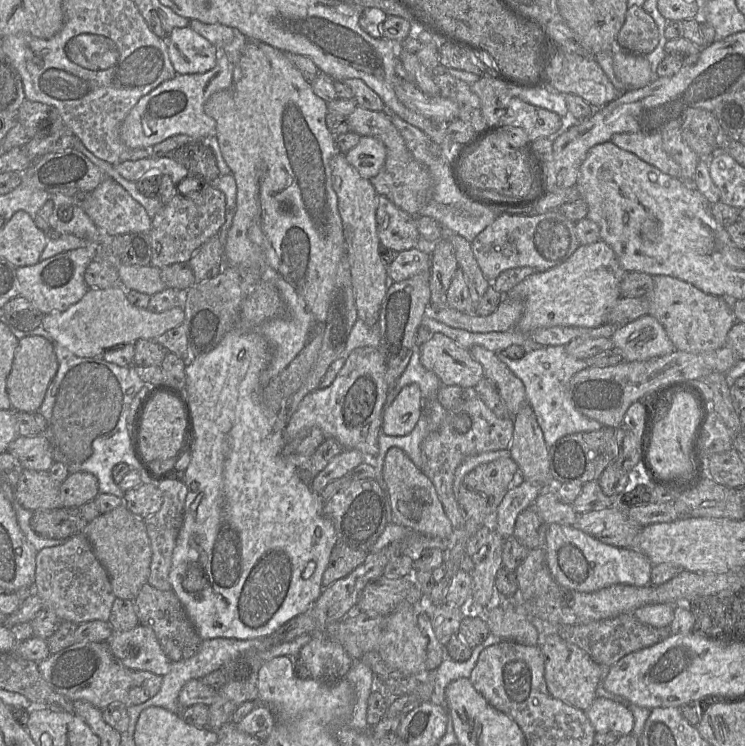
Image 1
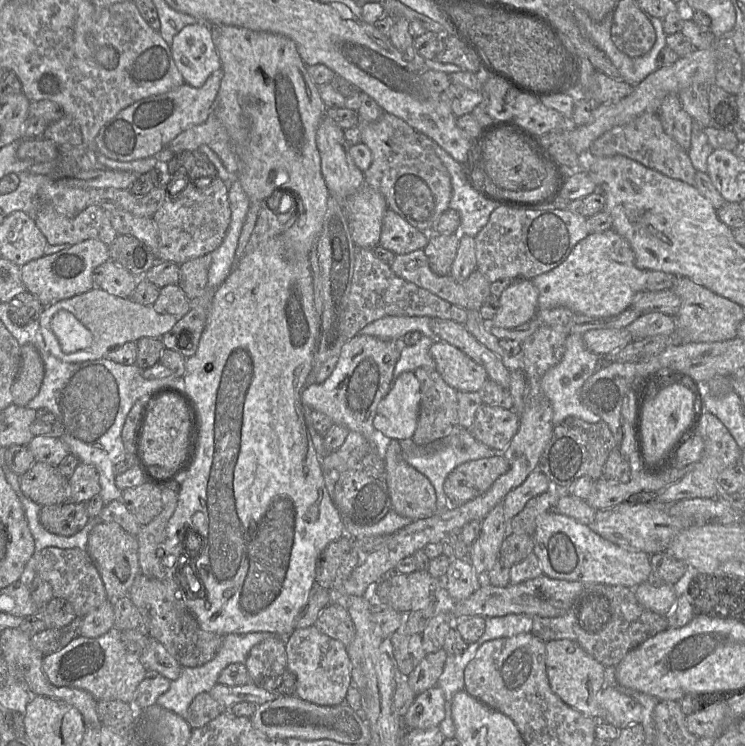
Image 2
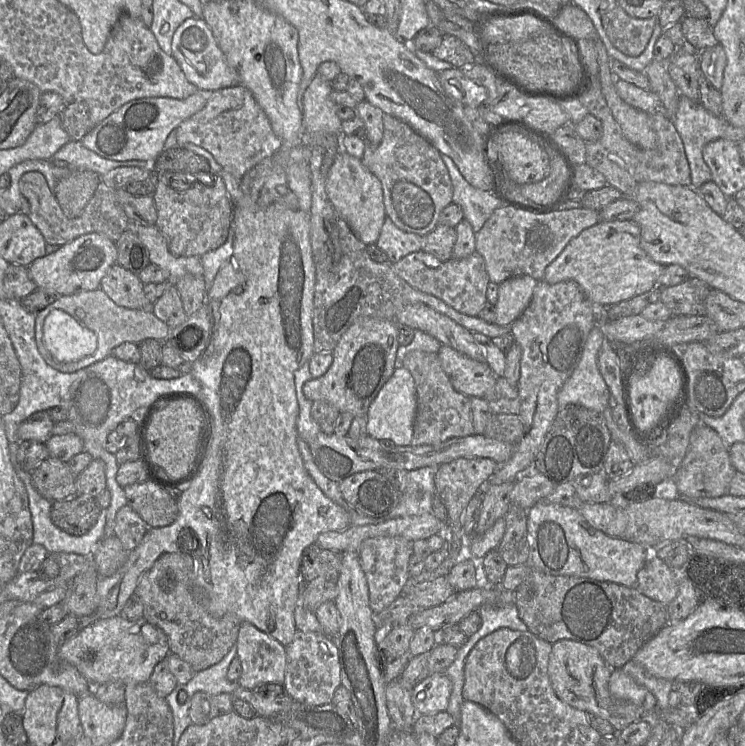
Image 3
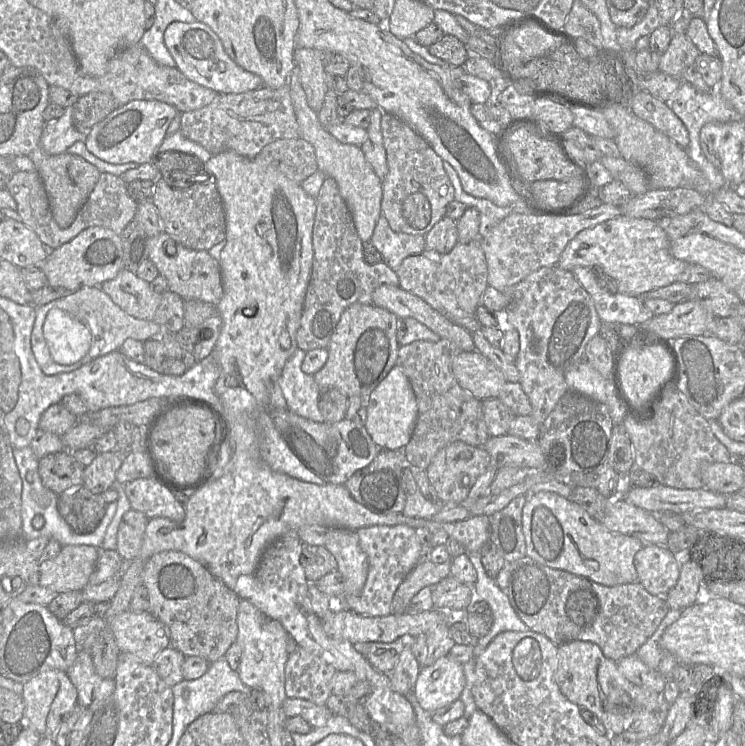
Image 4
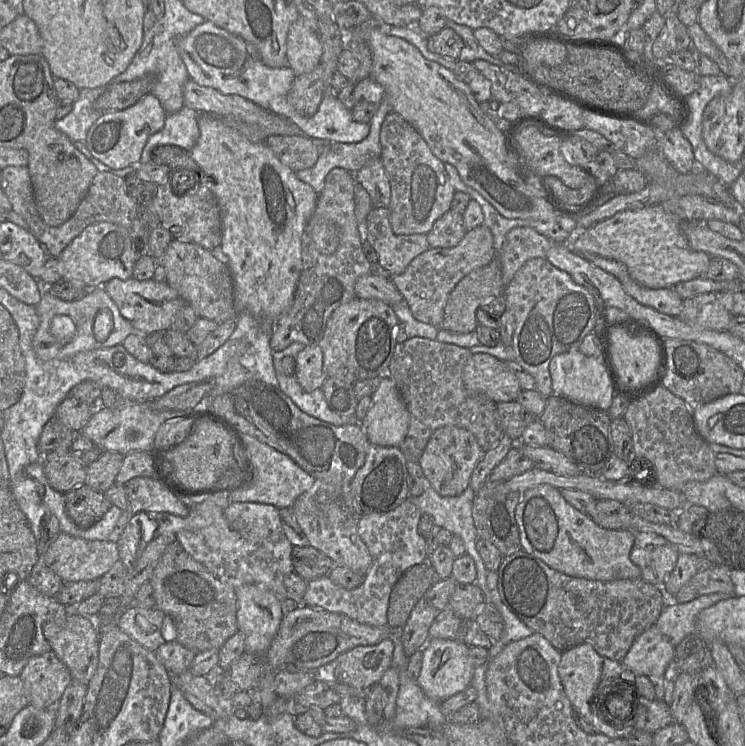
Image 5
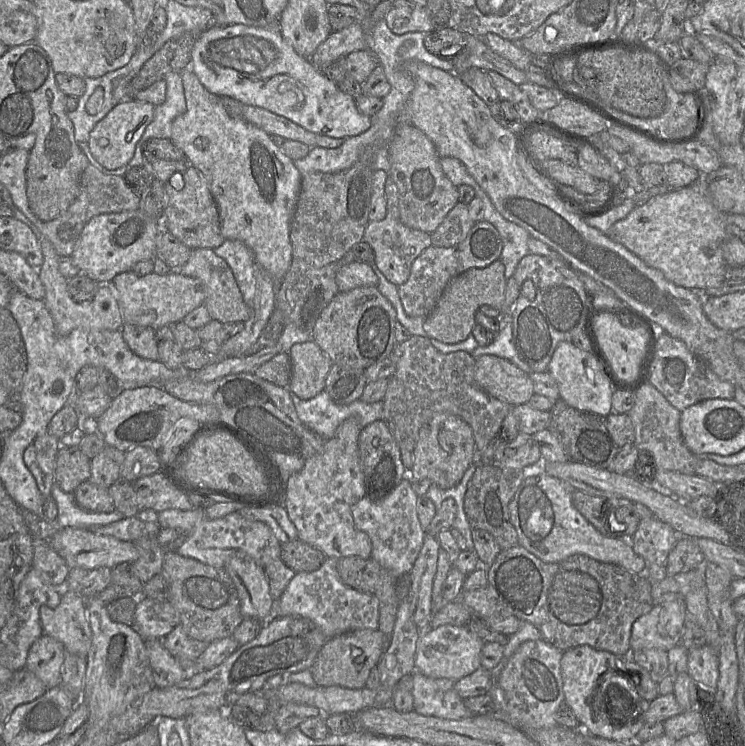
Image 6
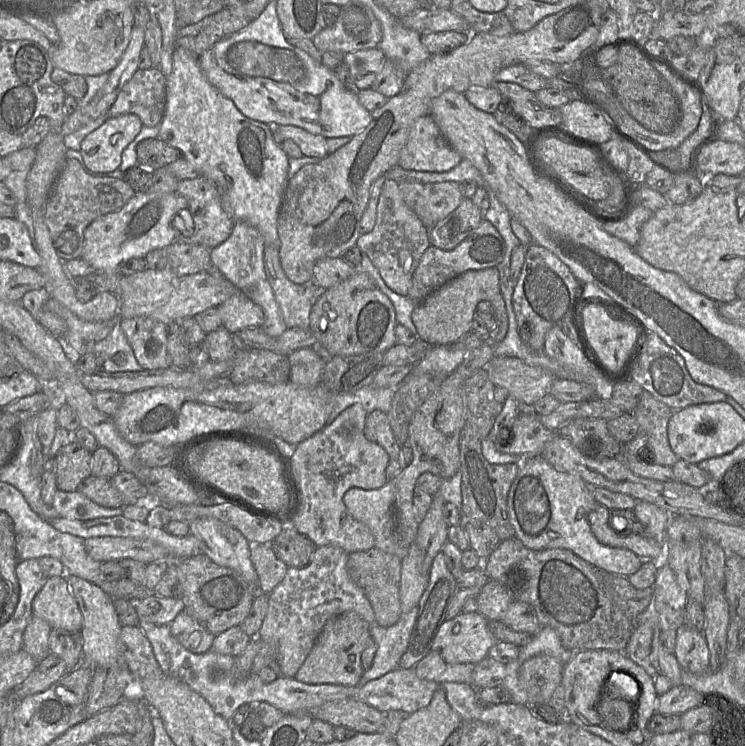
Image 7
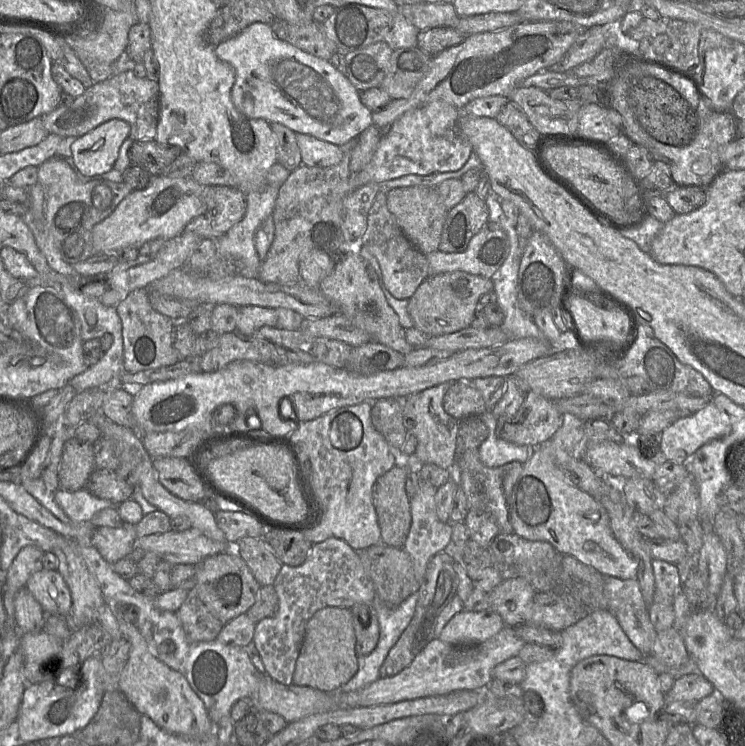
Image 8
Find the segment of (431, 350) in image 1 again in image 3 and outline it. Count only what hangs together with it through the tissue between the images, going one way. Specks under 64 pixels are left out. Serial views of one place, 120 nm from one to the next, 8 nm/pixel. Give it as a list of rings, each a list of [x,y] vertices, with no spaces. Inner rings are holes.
[[[441,345],[437,354],[456,391],[470,398],[484,398],[494,388],[497,377],[486,362],[474,360],[446,345]]]

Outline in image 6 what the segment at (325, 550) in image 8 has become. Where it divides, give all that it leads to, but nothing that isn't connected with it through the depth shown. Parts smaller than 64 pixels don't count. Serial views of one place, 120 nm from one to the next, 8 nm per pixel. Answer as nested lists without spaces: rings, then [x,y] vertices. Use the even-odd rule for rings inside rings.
[[[327,557],[321,567],[312,572],[297,572],[284,593],[274,601],[272,617],[301,616],[313,621],[328,639],[347,632],[379,626],[379,600],[371,594],[347,586],[337,571],[339,559]]]

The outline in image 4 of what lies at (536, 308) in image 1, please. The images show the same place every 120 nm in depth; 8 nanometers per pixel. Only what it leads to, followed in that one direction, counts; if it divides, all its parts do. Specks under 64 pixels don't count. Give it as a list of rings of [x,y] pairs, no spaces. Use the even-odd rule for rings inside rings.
[[[619,215],[613,219],[580,231],[563,250],[557,266],[572,271],[575,267],[600,268],[611,277],[618,293],[641,297],[643,294],[677,282],[678,276],[691,263],[675,258],[666,232],[656,220]]]

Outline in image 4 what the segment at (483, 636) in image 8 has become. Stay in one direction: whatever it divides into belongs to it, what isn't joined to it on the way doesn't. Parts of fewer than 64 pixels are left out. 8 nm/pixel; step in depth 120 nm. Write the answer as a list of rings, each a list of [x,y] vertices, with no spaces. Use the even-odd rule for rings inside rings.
[[[446,655],[432,665],[421,667],[415,683],[414,695],[424,710],[433,712],[459,699],[465,685],[466,678],[462,664]]]

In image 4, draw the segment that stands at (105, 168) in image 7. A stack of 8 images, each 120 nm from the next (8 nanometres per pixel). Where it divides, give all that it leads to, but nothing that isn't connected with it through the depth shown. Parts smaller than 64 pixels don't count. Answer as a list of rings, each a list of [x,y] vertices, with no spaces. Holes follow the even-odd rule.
[[[134,100],[118,107],[88,132],[85,144],[89,152],[111,164],[150,163],[167,136],[166,131],[179,113],[170,104],[157,100]]]

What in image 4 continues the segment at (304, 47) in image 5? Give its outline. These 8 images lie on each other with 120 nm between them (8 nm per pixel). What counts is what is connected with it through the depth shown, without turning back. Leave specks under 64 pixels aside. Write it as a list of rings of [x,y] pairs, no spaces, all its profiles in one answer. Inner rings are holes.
[[[295,48],[294,66],[299,68],[299,81],[309,107],[318,113],[326,93],[324,53],[313,48]]]

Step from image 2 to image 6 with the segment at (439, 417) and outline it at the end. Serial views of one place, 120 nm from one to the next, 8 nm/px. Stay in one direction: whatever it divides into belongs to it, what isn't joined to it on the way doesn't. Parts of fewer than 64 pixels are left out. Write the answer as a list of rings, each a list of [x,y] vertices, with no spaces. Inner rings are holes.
[[[419,335],[411,336],[407,341],[398,344],[392,352],[396,371],[389,379],[388,388],[383,401],[382,420],[393,434],[400,451],[413,452],[420,429],[435,415],[447,413],[463,419],[472,429],[477,454],[482,453],[498,436],[503,420],[512,406],[493,397],[476,384],[475,361],[472,354],[456,351],[443,354],[430,342],[430,338]]]

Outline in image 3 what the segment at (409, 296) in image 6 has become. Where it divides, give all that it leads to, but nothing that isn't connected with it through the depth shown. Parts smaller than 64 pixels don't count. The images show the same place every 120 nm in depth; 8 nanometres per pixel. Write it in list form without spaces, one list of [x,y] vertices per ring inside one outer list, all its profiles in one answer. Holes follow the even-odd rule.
[[[417,251],[392,264],[391,268],[413,288],[431,294],[469,316],[477,316],[487,302],[486,291],[490,282],[483,257],[474,252],[466,258],[451,258],[445,262],[425,251]]]

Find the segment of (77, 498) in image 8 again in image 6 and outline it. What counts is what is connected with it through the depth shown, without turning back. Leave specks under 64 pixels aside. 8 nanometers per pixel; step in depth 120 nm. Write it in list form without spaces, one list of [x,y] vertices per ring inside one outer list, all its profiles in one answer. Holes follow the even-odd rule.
[[[56,483],[51,488],[50,496],[57,503],[59,527],[88,528],[94,525],[110,524],[125,517],[117,509],[108,513],[84,510],[77,504],[74,493],[64,492]]]

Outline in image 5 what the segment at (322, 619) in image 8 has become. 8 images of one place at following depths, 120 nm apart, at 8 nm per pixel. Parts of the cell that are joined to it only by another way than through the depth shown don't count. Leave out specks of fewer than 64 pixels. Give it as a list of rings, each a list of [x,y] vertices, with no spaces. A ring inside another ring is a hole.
[[[385,639],[372,646],[357,646],[341,655],[334,662],[321,671],[329,670],[335,681],[340,681],[357,689],[369,689],[379,683],[385,671],[392,666],[394,643],[391,639]]]

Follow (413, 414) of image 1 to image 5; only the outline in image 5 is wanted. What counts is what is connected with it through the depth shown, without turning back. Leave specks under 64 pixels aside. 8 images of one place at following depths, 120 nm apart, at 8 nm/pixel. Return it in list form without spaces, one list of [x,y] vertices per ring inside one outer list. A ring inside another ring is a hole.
[[[389,376],[382,377],[371,397],[371,407],[361,421],[369,442],[399,448],[408,431],[410,414],[394,380]]]

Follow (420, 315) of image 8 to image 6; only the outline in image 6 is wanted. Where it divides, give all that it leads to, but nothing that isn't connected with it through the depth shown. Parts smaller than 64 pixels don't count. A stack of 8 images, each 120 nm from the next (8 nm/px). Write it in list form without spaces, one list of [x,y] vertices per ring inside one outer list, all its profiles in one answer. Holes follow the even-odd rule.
[[[500,259],[484,268],[471,268],[452,278],[445,287],[436,307],[425,318],[423,329],[428,338],[434,338],[446,344],[464,341],[472,332],[475,313],[482,305],[490,305],[501,310],[507,279],[504,275],[505,267]]]

